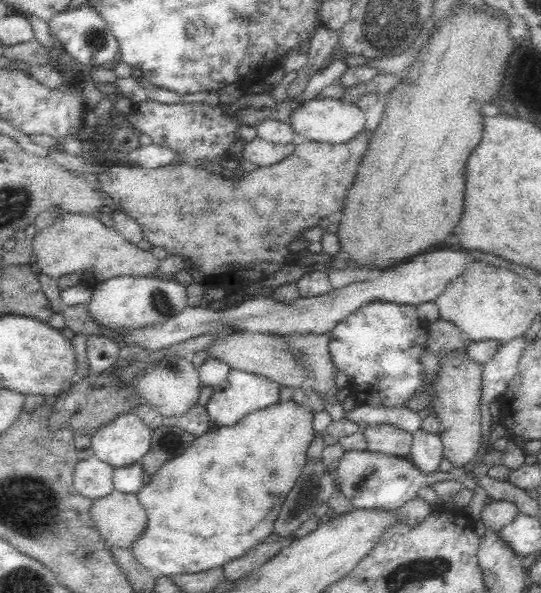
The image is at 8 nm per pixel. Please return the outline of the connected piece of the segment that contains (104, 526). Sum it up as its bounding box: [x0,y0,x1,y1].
[89,491,147,548]

